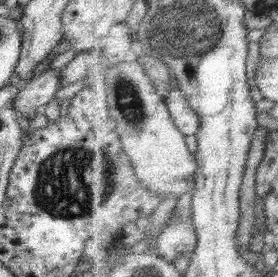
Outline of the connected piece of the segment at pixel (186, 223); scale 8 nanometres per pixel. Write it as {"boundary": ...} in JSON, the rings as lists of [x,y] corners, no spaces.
{"boundary":[[[173,217],[159,238],[159,254],[171,261],[181,256],[192,256],[199,243],[195,224],[185,217]]]}

